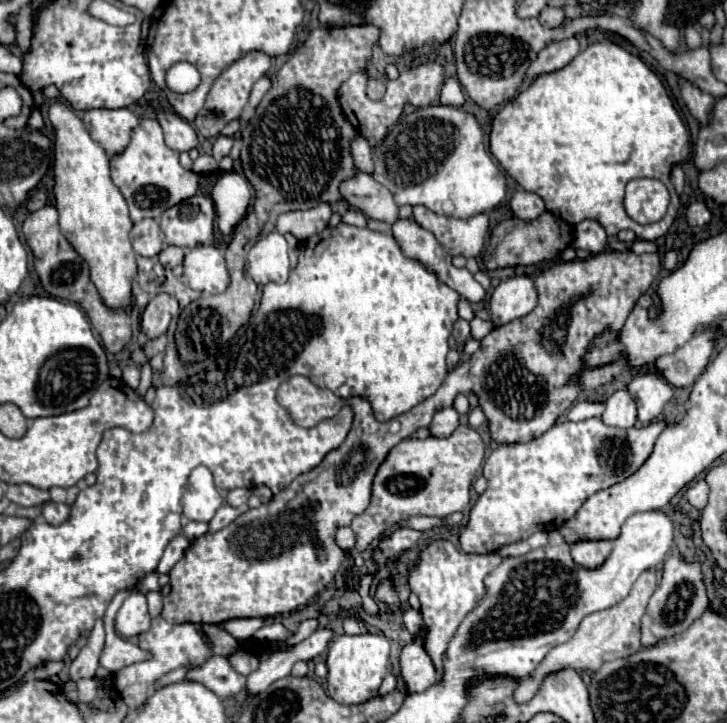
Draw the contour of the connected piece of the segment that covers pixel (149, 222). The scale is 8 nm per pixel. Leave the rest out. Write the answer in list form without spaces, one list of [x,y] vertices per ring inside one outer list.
[[[142,219],[134,223],[132,229],[132,247],[142,257],[154,257],[164,247],[164,233],[154,219]]]

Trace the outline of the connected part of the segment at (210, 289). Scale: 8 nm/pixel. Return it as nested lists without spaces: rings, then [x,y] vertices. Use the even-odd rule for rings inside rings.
[[[215,238],[212,243],[196,247],[180,247],[186,256],[184,256],[183,275],[180,278],[184,287],[192,287],[192,290],[200,293],[197,299],[202,293],[222,293],[230,283],[224,257],[214,245],[218,246]]]

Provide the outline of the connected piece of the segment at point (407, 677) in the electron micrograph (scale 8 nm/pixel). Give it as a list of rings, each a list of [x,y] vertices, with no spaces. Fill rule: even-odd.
[[[412,641],[402,647],[400,653],[400,675],[404,681],[404,689],[408,693],[426,691],[430,685],[436,683],[436,669],[418,641]]]

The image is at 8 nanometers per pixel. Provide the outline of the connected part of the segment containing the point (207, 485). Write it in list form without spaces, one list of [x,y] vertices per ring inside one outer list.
[[[196,467],[182,495],[184,515],[192,521],[210,521],[220,505],[222,497],[214,487],[212,473],[206,467]]]

